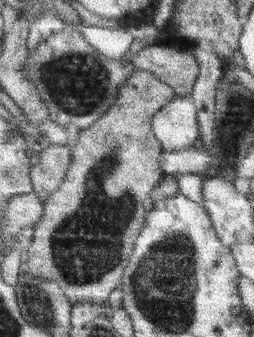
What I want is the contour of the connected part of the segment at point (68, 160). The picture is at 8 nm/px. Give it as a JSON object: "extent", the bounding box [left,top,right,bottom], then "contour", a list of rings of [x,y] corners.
{"extent":[33,144,73,192],"contour":[[[46,144],[39,154],[40,162],[33,166],[33,183],[36,191],[56,192],[66,177],[69,176],[73,164],[73,152],[68,147]]]}

